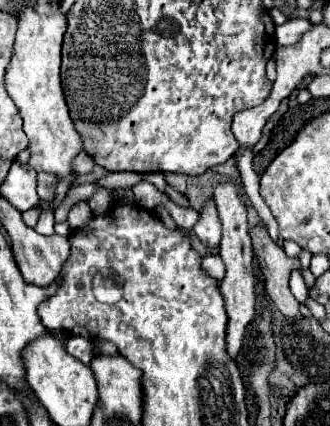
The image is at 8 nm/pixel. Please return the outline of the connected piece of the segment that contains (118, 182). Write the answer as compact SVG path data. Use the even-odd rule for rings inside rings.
M107 172L107 176L95 180L95 184L101 188L119 190L119 188L133 188L141 180L143 180L143 174L137 174L137 172Z

